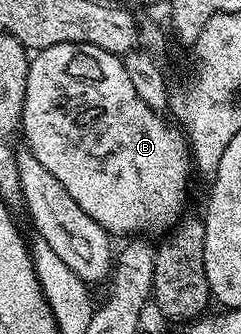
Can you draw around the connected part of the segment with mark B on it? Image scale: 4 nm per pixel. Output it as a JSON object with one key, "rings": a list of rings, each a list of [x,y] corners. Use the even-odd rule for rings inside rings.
{"rings":[[[84,42],[53,44],[49,48],[38,51],[31,58],[29,76],[25,84],[22,141],[27,141],[24,142],[26,149],[31,150],[33,156],[37,156],[37,160],[41,160],[41,165],[49,168],[49,172],[53,172],[53,176],[57,176],[57,180],[61,180],[61,184],[65,184],[69,196],[73,196],[73,200],[77,200],[77,204],[81,204],[81,208],[85,208],[85,212],[89,212],[89,216],[93,216],[93,220],[97,220],[97,224],[101,224],[101,228],[105,228],[107,233],[112,236],[118,236],[118,234],[139,236],[147,232],[143,230],[167,232],[179,222],[184,213],[183,205],[187,202],[187,177],[193,174],[193,159],[184,131],[178,125],[170,126],[163,117],[164,115],[160,111],[149,108],[149,104],[145,104],[145,100],[141,100],[141,96],[137,96],[133,83],[129,81],[129,72],[125,72],[123,67],[122,57],[105,52],[105,48],[97,48],[93,44]]]}

